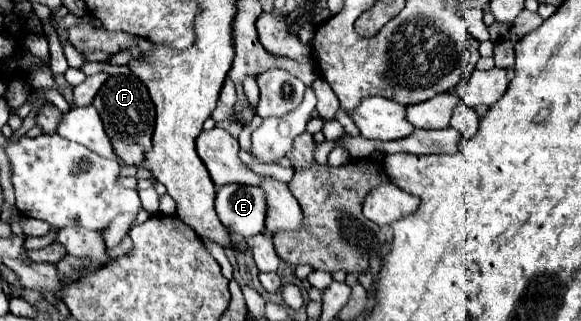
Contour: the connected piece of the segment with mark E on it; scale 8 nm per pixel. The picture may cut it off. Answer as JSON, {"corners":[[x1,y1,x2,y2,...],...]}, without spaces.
{"corners":[[224,185,216,193,216,213,222,225,244,239,262,233,266,201,260,187]]}

